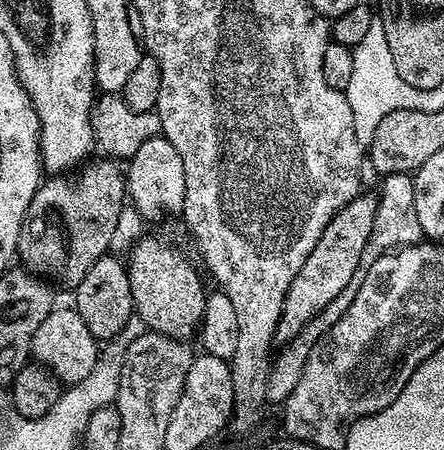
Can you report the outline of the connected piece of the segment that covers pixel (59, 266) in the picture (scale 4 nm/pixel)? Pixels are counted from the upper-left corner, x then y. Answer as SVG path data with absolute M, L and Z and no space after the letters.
M113 160L101 161L105 162L82 165L72 176L48 177L31 196L19 228L16 253L29 273L46 280L58 278L63 285L76 288L91 264L110 253L111 236L123 226L121 213L125 206L127 210L127 191L122 167Z

